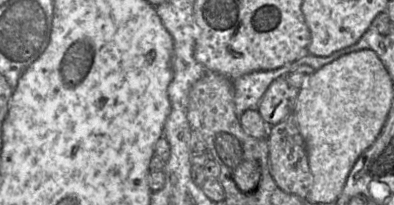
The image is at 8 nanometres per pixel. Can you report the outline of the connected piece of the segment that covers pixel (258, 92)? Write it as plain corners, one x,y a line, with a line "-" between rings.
285,65
275,70
251,72
232,80
235,113
238,119
246,110
257,108
273,80
289,72
290,65

